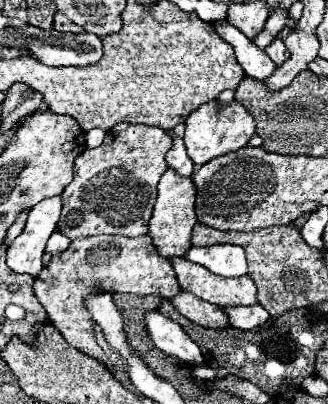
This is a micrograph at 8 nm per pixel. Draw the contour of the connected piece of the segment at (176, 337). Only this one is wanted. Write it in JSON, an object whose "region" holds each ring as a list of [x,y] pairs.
{"region":[[[151,311],[151,313],[145,313],[145,325],[147,325],[147,331],[153,339],[153,345],[157,349],[161,349],[163,353],[169,353],[185,363],[191,363],[191,365],[203,363],[201,349],[181,329],[179,323],[171,321],[169,317],[161,315],[159,311]]]}

